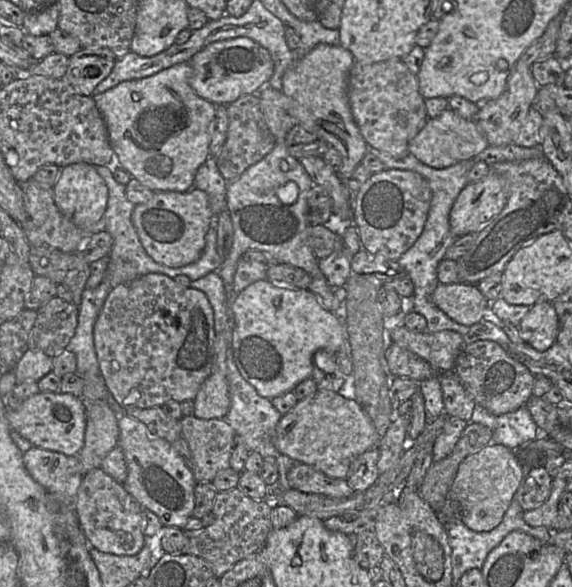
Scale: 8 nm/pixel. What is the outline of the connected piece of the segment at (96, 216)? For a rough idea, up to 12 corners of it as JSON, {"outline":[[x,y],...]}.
{"outline":[[94,165],[61,168],[57,207],[92,234],[105,228],[109,191]]}

